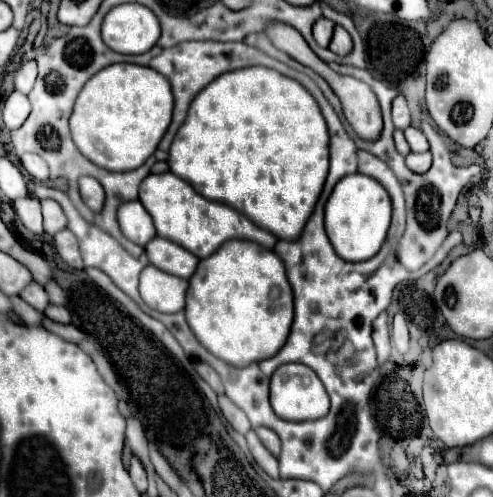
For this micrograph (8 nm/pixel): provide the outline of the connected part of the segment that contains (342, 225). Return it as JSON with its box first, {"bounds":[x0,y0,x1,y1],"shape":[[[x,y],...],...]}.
{"bounds":[326,173,392,263],"shape":[[[352,173],[336,183],[326,203],[326,233],[334,245],[334,251],[342,259],[356,263],[370,259],[380,251],[386,239],[386,231],[390,227],[390,217],[392,217],[392,205],[384,185],[374,181],[374,177]]]}

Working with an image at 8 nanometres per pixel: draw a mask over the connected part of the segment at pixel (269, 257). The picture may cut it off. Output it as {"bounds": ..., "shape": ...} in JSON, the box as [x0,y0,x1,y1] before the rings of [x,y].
{"bounds":[184,241,294,367],"shape":[[[226,241],[216,253],[206,257],[206,261],[200,261],[196,273],[190,279],[184,311],[198,341],[222,361],[234,367],[246,367],[250,363],[274,357],[286,343],[294,321],[294,297],[282,259],[274,251],[264,249],[254,241]]]}

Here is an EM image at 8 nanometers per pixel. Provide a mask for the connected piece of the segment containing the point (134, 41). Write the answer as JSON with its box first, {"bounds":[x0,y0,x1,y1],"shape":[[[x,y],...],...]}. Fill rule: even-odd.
{"bounds":[102,3,160,55],"shape":[[[122,3],[110,9],[102,23],[104,43],[126,55],[146,53],[160,37],[160,23],[154,11],[140,3]]]}

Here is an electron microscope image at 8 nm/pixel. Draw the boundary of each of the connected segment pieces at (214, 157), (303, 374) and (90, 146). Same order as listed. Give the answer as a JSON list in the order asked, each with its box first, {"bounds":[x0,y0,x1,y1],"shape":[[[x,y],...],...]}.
[{"bounds":[168,67,330,241],"shape":[[[244,67],[244,69],[236,69],[236,71],[220,75],[216,81],[212,81],[206,89],[202,89],[196,95],[196,99],[192,101],[192,105],[188,109],[188,117],[186,117],[184,125],[178,129],[178,133],[172,141],[168,165],[170,165],[172,173],[182,177],[184,181],[190,181],[190,185],[194,185],[194,189],[198,189],[198,193],[202,193],[204,197],[210,197],[212,201],[222,201],[226,205],[232,205],[240,213],[246,213],[246,217],[250,217],[250,221],[254,221],[258,227],[268,229],[278,239],[292,241],[302,233],[302,229],[304,229],[304,225],[306,225],[310,213],[314,211],[314,205],[316,205],[316,201],[322,193],[322,187],[324,187],[324,181],[326,181],[326,175],[328,175],[328,155],[330,155],[328,143],[330,143],[328,127],[326,127],[326,121],[320,113],[320,107],[302,83],[298,83],[296,79],[288,79],[286,75],[280,75],[278,71],[272,71],[272,69],[266,69],[266,67]]]},{"bounds":[270,363,330,421],"shape":[[[288,363],[274,371],[272,381],[270,381],[270,403],[272,403],[274,413],[278,417],[282,417],[284,421],[320,419],[330,409],[330,399],[328,399],[328,393],[324,389],[322,381],[310,367],[306,367],[302,363]]]},{"bounds":[70,63,172,171],"shape":[[[118,63],[102,69],[80,91],[70,117],[72,139],[92,163],[108,171],[138,169],[158,147],[172,121],[170,81],[152,67]]]}]

